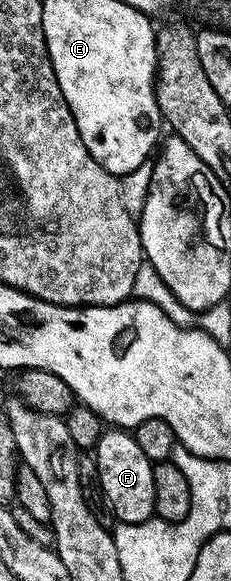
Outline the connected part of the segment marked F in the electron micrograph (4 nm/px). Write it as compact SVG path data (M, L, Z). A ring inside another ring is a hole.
M109 428L102 433L100 440L95 447L95 459L98 466L98 480L100 493L105 493L105 498L109 501L112 517L117 522L127 524L139 524L148 522L154 517L155 508L155 476L153 475L153 463L147 456L143 456L143 451L139 444L135 444L132 433L125 428Z

